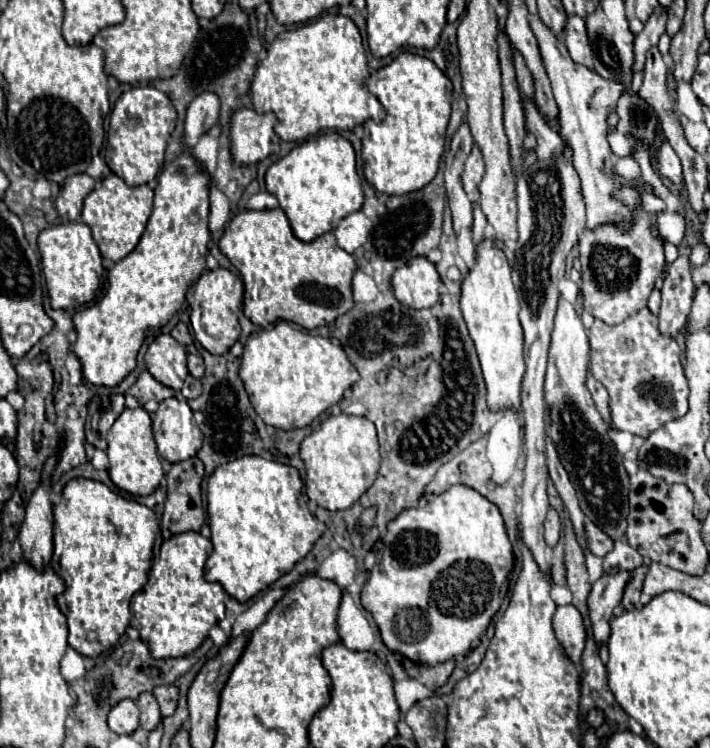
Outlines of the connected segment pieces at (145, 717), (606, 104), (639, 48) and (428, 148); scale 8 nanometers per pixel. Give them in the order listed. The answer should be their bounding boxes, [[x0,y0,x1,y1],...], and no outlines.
[[136,692,162,730],[532,18,634,230],[634,6,666,72],[362,52,452,194]]

